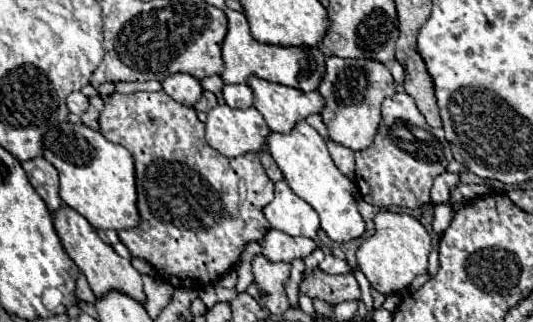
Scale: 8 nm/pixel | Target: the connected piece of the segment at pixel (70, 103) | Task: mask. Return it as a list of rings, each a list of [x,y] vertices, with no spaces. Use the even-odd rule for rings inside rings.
[[[71,92],[71,94],[67,96],[67,108],[69,108],[69,112],[81,116],[81,114],[87,110],[87,106],[89,106],[89,100],[87,100],[87,96],[83,96],[81,92]]]

